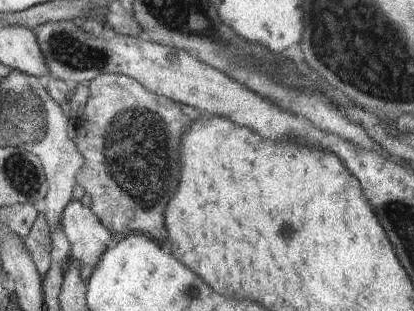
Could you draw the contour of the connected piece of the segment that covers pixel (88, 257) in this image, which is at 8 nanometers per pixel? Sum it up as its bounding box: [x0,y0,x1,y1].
[60,200,111,265]

